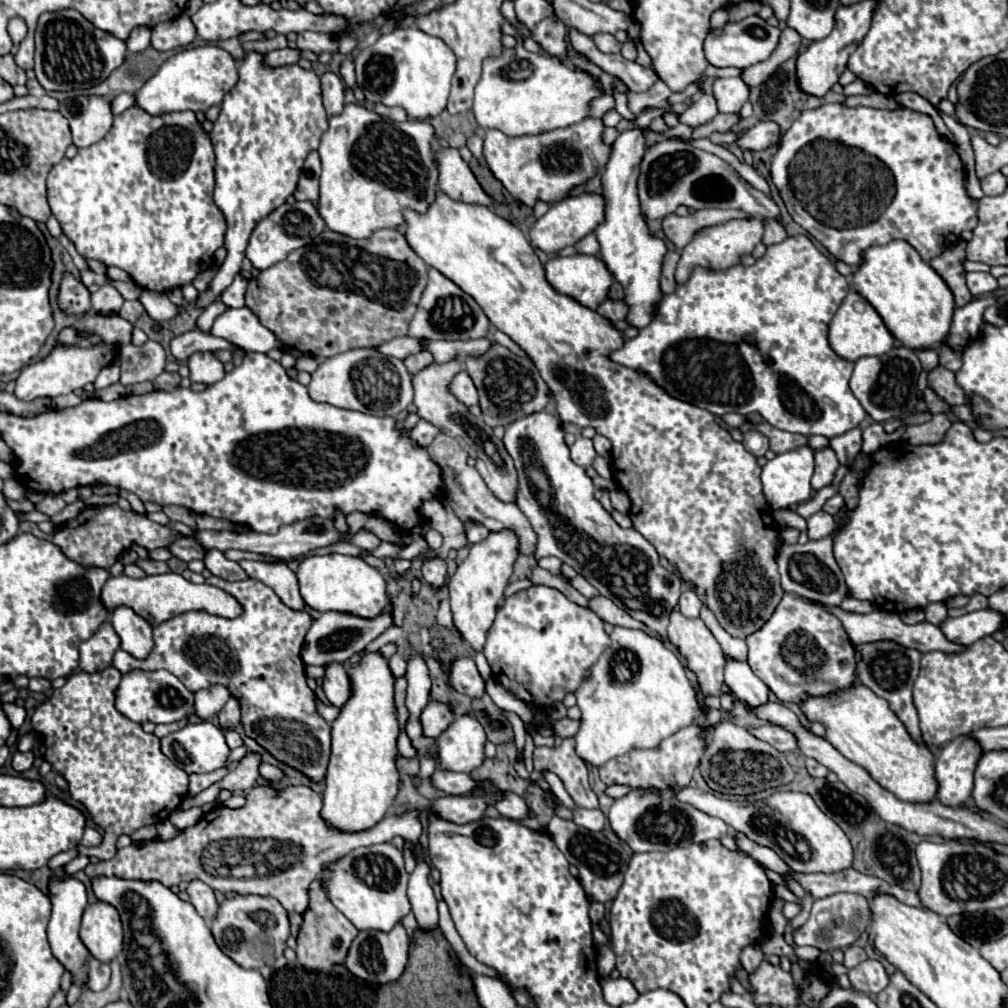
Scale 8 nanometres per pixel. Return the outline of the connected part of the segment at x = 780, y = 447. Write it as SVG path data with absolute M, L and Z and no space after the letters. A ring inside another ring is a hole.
M758 423L758 425L742 425L740 427L742 431L748 431L748 429L756 429L760 433L764 433L768 439L770 439L770 449L774 453L784 453L784 451L790 451L790 449L796 449L796 447L802 447L806 445L806 437L804 435L798 435L798 433L788 433L788 431L782 431L782 429L774 429L770 423Z

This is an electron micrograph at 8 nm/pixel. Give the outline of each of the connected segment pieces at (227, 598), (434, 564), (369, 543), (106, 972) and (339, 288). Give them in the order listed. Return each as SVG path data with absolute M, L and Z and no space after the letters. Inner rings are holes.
M164 573L164 575L148 575L144 579L132 579L132 577L110 577L104 587L102 587L102 605L112 613L114 609L118 609L118 605L130 605L130 609L134 609L134 613L146 617L152 625L160 625L162 621L168 621L174 615L182 615L188 611L204 611L216 617L226 617L226 619L234 619L242 615L242 605L238 603L238 599L234 599L230 593L212 587L208 583L196 585L192 581L186 581L182 575L178 573Z
M426 559L422 565L422 577L424 577L424 583L428 583L432 589L440 589L448 579L446 563L440 559Z
M358 531L358 533L350 539L350 543L358 545L358 547L362 547L362 549L366 549L366 551L374 551L374 549L380 545L380 539L378 539L376 535L372 535L372 533Z
M90 957L90 983L88 987L92 991L102 991L110 983L110 965L100 963L94 957Z
M326 229L310 245L292 251L286 261L260 271L248 285L246 305L258 315L264 327L278 335L286 351L288 347L300 351L294 353L296 357L334 357L350 349L374 347L406 335L422 289L426 289L426 271L428 265L414 253L398 229L380 229L370 239L350 239ZM368 271L378 283L368 283Z

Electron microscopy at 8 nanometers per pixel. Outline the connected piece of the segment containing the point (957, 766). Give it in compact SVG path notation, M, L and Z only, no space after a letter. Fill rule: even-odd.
M960 735L940 749L936 757L940 803L948 807L960 807L970 799L974 787L974 769L982 753L982 747L970 735Z

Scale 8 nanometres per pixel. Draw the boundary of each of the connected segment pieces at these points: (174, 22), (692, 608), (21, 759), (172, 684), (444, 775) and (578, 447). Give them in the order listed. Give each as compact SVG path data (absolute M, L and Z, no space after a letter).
M180 15L170 21L158 23L152 29L152 47L158 51L170 51L178 47L186 47L196 39L194 23L190 21L190 15Z
M688 589L680 595L680 603L678 603L678 609L684 617L698 617L700 615L700 609L702 609L702 601L698 599L698 595Z
M14 751L14 755L12 755L12 769L18 771L18 773L24 773L24 771L28 771L32 767L32 761L34 761L32 751L28 751L28 753Z
M132 671L122 675L122 683L116 693L118 711L136 723L174 723L180 719L194 717L194 693L178 681L170 671Z
M436 769L432 773L432 783L434 783L434 787L442 789L446 795L466 795L466 793L474 793L478 789L478 783L474 781L472 775L440 771L440 769Z
M578 437L576 443L570 447L570 457L580 467L592 465L592 461L596 457L596 451L592 447L592 441L590 439L584 439L584 437Z

